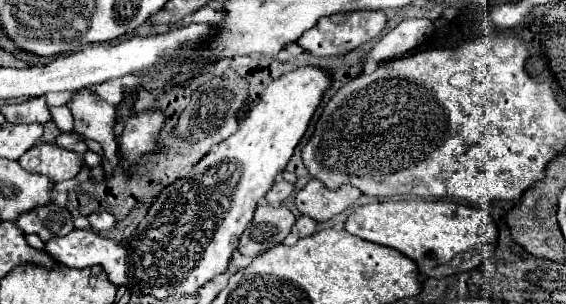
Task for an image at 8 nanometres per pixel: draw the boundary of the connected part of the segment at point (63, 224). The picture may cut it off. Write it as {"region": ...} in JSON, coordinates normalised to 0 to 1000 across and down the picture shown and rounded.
{"region":[[[95,664],[64,678],[53,697],[35,704],[28,717],[28,743],[42,757],[42,770],[67,770],[78,796],[92,776],[117,776],[131,750],[127,704]]]}

